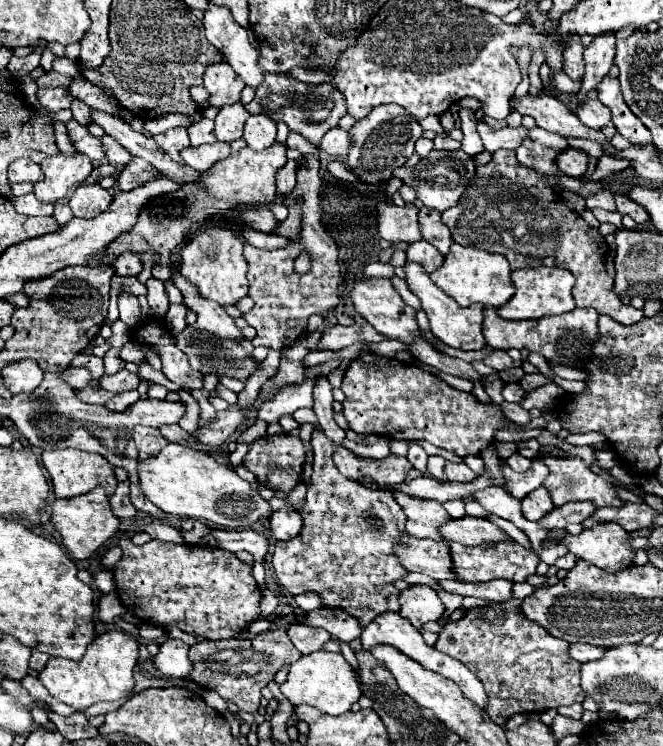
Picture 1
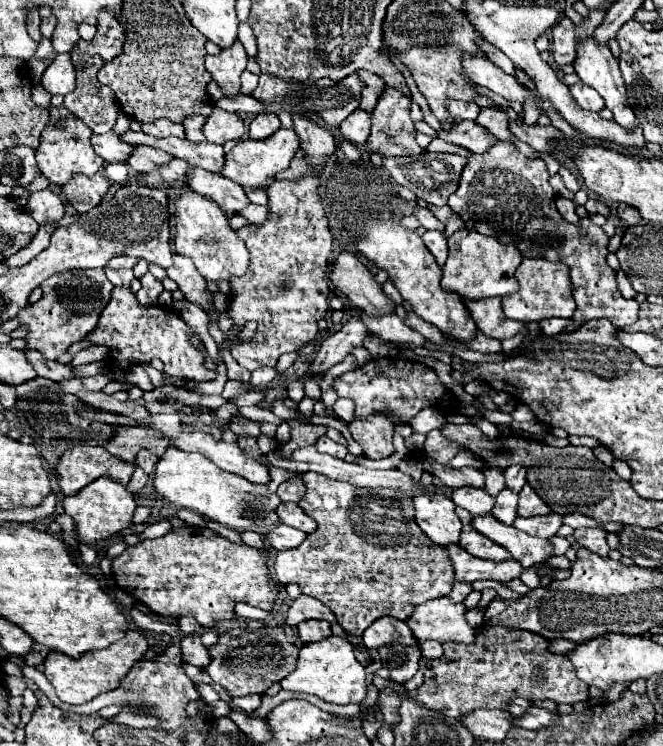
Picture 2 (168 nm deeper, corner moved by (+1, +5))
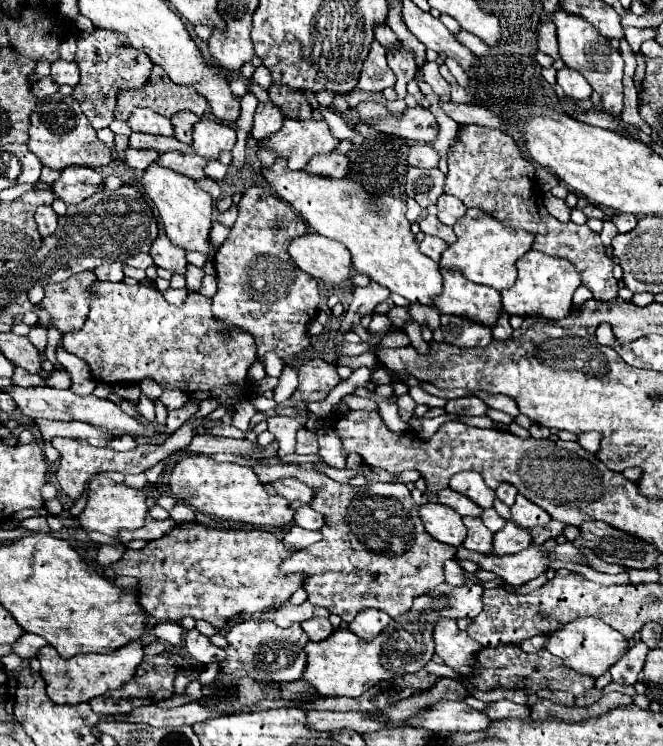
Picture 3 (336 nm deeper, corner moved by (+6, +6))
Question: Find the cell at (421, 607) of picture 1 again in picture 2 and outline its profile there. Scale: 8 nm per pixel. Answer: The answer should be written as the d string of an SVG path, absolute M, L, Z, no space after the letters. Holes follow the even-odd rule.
M441 597L417 605L405 623L421 643L427 639L435 639L439 643L473 643L475 631L467 625L465 611L463 603L453 603L449 597Z

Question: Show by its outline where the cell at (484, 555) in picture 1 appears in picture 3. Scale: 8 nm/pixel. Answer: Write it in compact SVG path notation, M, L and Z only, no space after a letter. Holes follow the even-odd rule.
M462 518L462 520L468 528L468 536L462 546L480 554L488 554L492 550L492 532L482 524L480 518Z

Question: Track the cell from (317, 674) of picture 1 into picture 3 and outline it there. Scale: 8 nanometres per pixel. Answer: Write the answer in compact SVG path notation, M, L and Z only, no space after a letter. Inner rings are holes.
M444 582L440 590L432 590L432 594L418 598L408 614L392 618L390 626L386 626L386 630L382 630L370 642L356 638L356 634L352 634L348 628L334 630L334 634L322 642L308 642L308 666L302 680L314 686L322 696L356 698L362 692L370 690L370 686L374 686L376 682L404 674L404 662L408 672L418 672L420 668L424 668L434 656L432 630L436 628L436 618L474 618L480 614L480 610L482 590L464 590L464 584L450 586L448 582Z

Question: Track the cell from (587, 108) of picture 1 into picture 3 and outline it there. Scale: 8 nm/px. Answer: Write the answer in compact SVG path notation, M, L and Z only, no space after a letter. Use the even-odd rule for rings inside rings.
M562 68L556 72L556 82L562 86L562 90L576 98L576 100L584 100L592 94L592 86L584 80L584 76L578 72L578 70L572 70L572 68Z

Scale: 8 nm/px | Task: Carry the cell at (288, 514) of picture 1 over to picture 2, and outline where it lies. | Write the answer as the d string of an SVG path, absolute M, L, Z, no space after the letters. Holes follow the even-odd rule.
M281 503L277 507L277 515L279 515L281 523L285 523L289 527L295 527L295 529L299 529L303 533L311 533L317 527L315 521L311 517L307 517L297 503Z

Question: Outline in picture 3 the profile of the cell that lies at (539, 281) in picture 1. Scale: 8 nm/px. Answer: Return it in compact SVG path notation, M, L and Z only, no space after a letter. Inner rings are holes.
M530 250L516 262L516 268L518 268L516 284L502 292L502 308L508 314L518 314L518 316L538 314L548 320L562 320L570 314L572 294L582 282L580 274L576 274L576 268L568 260Z

